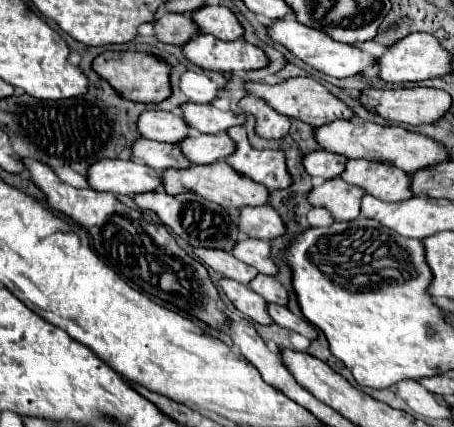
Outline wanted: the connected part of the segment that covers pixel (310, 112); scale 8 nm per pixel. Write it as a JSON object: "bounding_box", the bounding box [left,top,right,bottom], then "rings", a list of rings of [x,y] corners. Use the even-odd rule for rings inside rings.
{"bounding_box":[247,78,355,128],"rings":[[[289,78],[287,82],[275,84],[275,86],[261,84],[261,82],[249,82],[247,84],[247,92],[249,94],[257,94],[259,98],[263,98],[277,112],[281,112],[281,114],[285,114],[289,118],[303,120],[305,124],[311,124],[313,128],[319,128],[323,124],[331,124],[331,122],[335,122],[339,118],[351,120],[355,116],[353,110],[345,102],[335,98],[321,82],[317,82],[313,78]]]}

